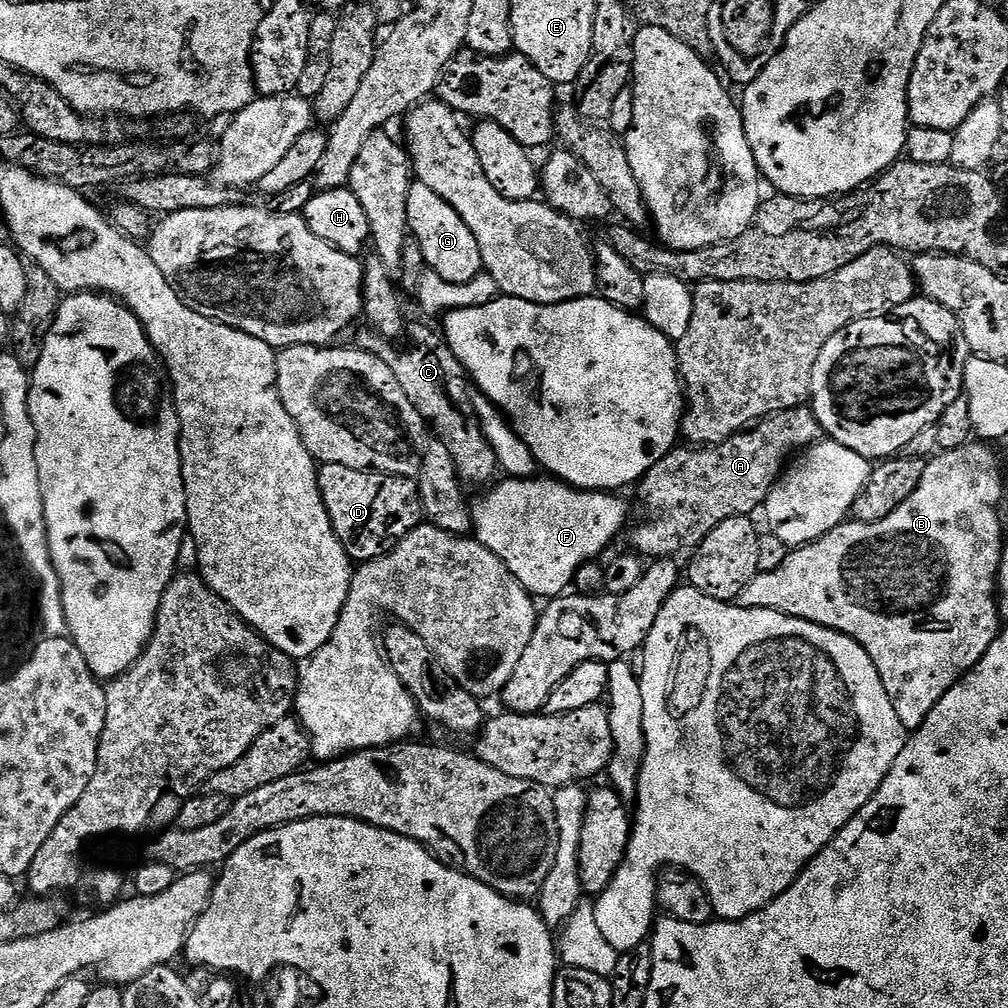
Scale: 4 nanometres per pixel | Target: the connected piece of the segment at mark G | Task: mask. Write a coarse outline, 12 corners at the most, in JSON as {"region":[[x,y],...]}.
{"region":[[413,183],[408,226],[446,282],[481,275],[478,242],[458,210]]}

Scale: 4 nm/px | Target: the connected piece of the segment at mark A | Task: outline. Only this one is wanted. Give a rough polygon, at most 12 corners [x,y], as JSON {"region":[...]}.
{"region":[[811,407],[673,448],[639,481],[631,551],[676,558],[765,507],[821,440]]}

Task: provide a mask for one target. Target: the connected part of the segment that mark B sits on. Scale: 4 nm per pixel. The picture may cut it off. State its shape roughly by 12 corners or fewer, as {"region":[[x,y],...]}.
{"region":[[991,443],[741,608],[854,638],[906,730],[1002,631]]}

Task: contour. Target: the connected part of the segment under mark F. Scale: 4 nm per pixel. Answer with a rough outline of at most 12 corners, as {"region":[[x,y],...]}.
{"region":[[548,474],[493,483],[474,536],[533,598],[565,595],[628,504]]}

